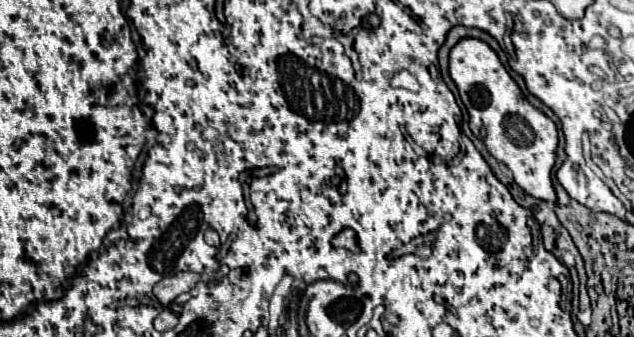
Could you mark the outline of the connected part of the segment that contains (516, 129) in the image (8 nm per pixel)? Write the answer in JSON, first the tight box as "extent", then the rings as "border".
{"extent":[449,39,559,205],"border":[[[463,39],[451,49],[449,71],[459,97],[467,107],[473,135],[485,143],[487,151],[499,163],[511,169],[515,183],[527,195],[555,205],[557,195],[551,183],[551,169],[555,165],[555,149],[559,143],[555,123],[525,99],[497,53],[479,39]]]}

